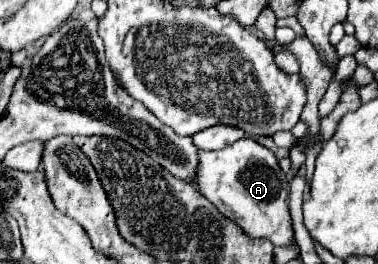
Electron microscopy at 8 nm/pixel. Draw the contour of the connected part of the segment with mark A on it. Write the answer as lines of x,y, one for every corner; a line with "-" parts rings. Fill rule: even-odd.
242,138
216,152
198,152
198,172
190,184
194,184
198,192
218,208
218,212
234,220
246,236
268,238
274,246
294,244
286,174
280,170
276,156
252,138

